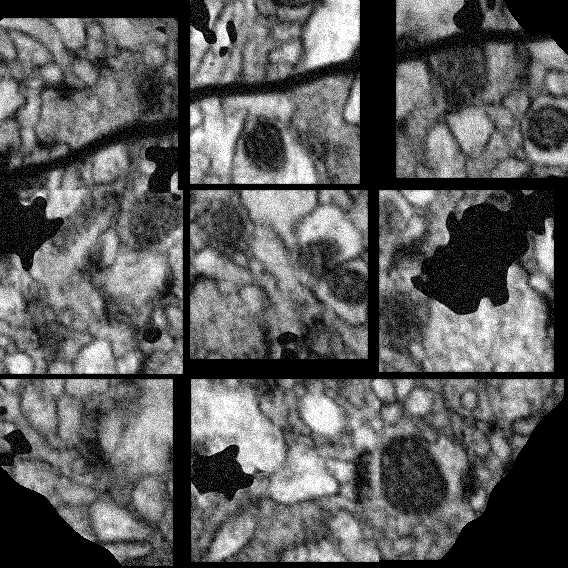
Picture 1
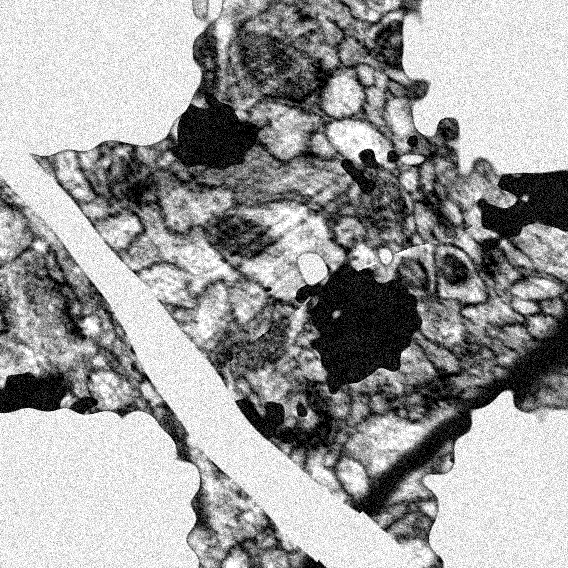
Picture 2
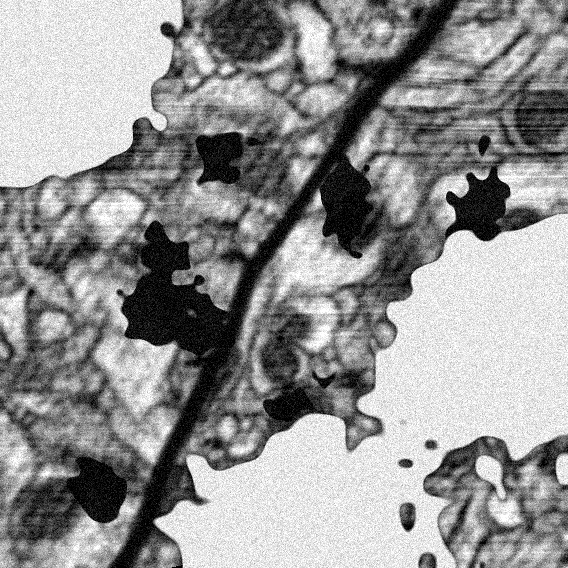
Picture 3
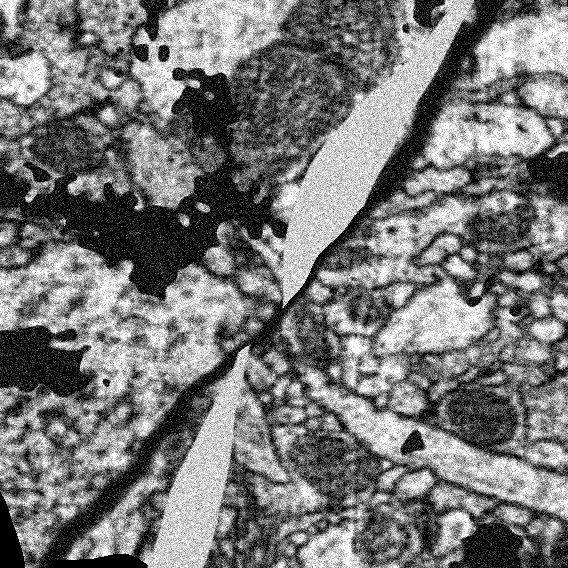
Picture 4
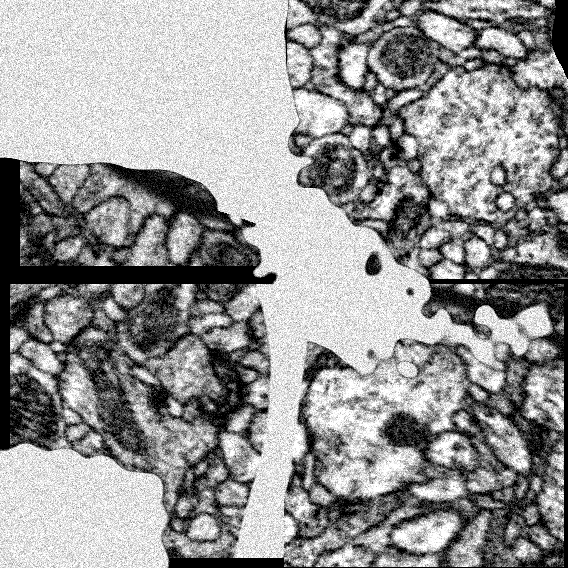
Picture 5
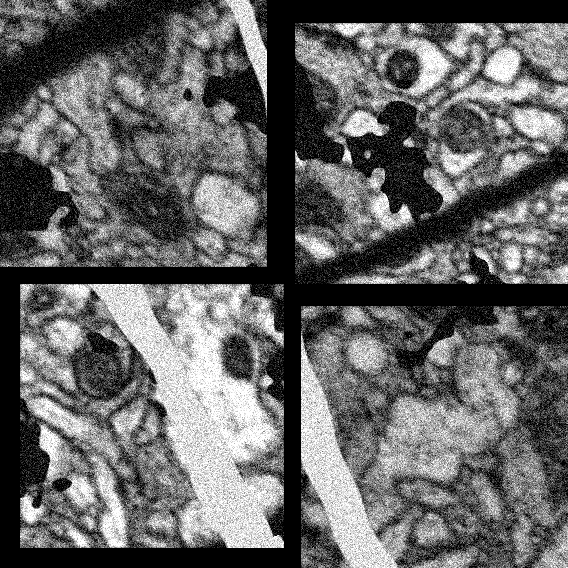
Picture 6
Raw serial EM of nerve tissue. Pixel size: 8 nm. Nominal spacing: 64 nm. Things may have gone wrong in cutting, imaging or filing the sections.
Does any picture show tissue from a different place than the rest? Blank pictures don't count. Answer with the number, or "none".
4

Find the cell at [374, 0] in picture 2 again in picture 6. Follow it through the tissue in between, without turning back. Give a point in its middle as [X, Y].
[366, 45]

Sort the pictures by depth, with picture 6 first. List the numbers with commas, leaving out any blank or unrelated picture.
6, 3, 1, 5, 2

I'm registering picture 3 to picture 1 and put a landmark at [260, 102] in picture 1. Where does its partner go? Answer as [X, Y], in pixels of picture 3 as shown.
[401, 190]

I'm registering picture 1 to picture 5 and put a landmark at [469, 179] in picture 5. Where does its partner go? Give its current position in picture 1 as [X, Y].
[453, 353]

